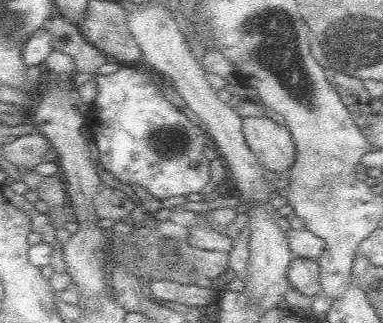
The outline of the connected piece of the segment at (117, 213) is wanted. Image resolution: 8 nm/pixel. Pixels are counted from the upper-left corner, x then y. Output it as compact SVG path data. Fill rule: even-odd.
M107 186L95 195L94 205L100 220L112 219L120 222L121 219L130 217L130 212L138 204L130 199L126 193Z

